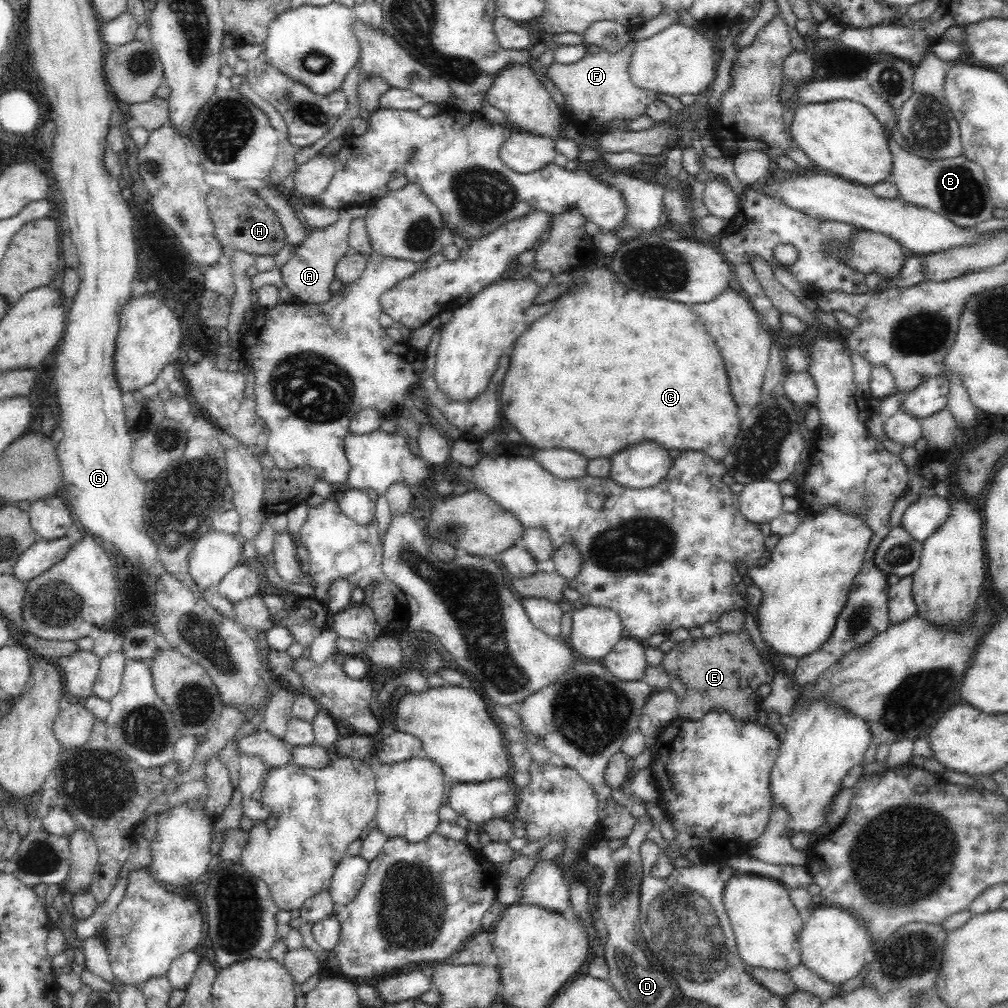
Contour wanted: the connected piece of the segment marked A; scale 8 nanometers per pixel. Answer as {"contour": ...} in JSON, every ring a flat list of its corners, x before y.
{"contour":[[350,206,341,209,338,221,324,230,316,230,306,236,296,249,294,256,282,267,281,274,284,284,299,302,322,304,334,293,330,291,330,283,334,280,334,270,338,261,347,253,349,248,349,228,354,218,365,218,367,206]]}

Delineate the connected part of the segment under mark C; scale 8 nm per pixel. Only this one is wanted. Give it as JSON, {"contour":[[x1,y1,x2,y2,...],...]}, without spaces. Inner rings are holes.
{"contour":[[604,268,577,269,573,274,576,280,581,279,585,285,574,290,573,293,562,294,555,299,553,307,544,316,537,318,512,346,509,354,510,367,500,384,502,391,500,405,504,410,506,420,514,424,513,428,520,430,520,434,524,436,528,444,538,449,568,448,588,459,609,457,611,454,624,450,630,444,638,444,644,440,658,442,660,446,668,450,702,451,713,459,723,459,734,444,741,422,738,418,738,405,730,391,728,373,720,349,708,334,699,316,690,310,690,305,665,298,652,298,628,288,612,271,604,270]]}

